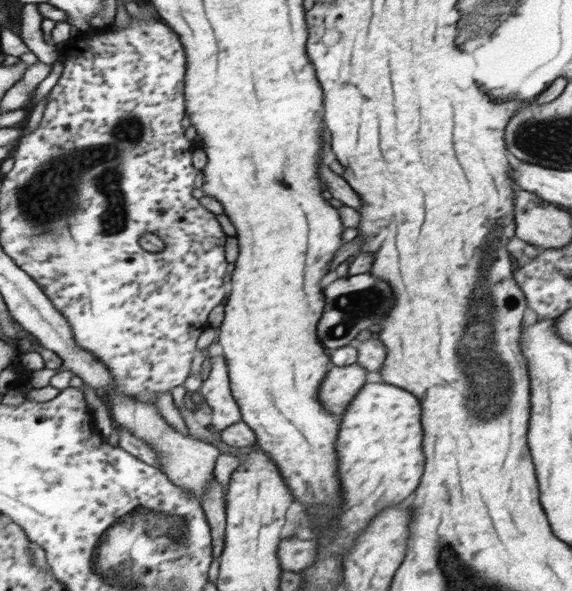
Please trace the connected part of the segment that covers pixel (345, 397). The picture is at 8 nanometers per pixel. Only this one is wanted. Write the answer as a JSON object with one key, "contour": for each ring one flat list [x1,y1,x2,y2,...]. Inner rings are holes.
{"contour":[[357,363,334,366,327,375,327,383,323,383,323,403,327,403,327,411,341,415,357,391,366,386,367,373,367,369]]}

